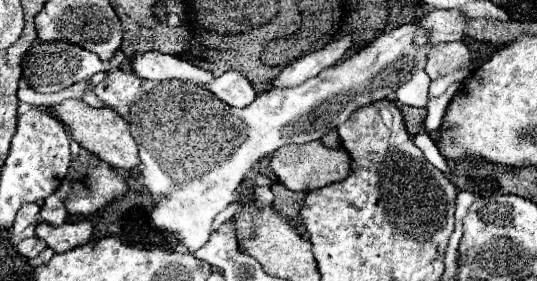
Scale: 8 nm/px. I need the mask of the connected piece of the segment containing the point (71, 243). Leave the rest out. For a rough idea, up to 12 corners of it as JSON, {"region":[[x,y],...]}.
{"region":[[92,222],[38,224],[36,236],[56,254],[86,244]]}

